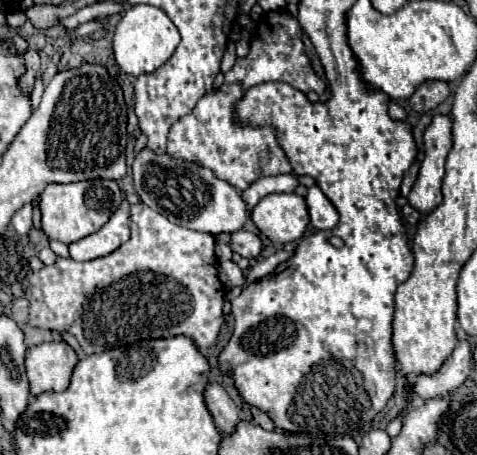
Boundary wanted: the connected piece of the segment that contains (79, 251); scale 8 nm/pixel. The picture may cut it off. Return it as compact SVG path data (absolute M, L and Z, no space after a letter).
M123 198L121 206L115 210L115 214L109 218L109 222L97 230L95 234L89 234L87 238L69 244L71 258L77 262L95 260L101 256L107 256L115 252L123 242L127 242L131 236L131 218L129 218L129 202Z

